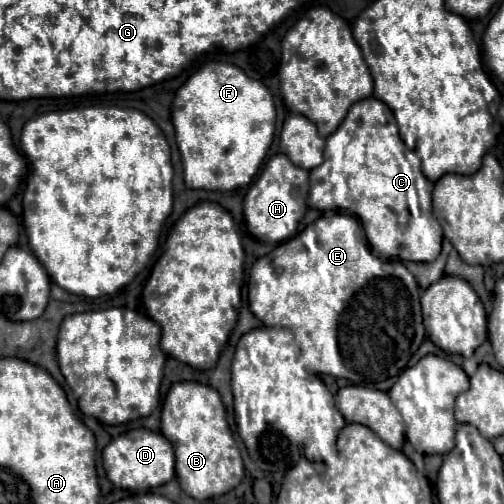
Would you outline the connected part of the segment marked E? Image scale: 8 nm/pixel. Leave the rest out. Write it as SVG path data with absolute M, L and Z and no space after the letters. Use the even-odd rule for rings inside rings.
M348 213L316 219L296 237L258 259L248 279L248 301L250 311L262 322L261 327L282 327L294 333L300 349L300 369L320 379L323 375L344 377L354 385L388 391L426 339L420 313L420 287L414 275L400 261L372 255L360 221Z

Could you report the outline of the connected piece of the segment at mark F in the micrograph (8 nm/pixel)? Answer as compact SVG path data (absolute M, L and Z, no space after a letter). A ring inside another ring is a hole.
M208 61L176 91L172 103L176 143L190 189L230 191L250 185L262 165L276 131L276 109L264 83L250 79L240 67Z

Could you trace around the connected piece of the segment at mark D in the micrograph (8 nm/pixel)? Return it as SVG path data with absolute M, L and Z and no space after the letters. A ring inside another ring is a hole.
M144 427L122 433L116 439L112 439L102 451L102 461L104 461L106 477L122 489L130 489L130 491L154 489L154 487L160 487L174 479L174 447L172 447L172 443L162 433L150 431Z

